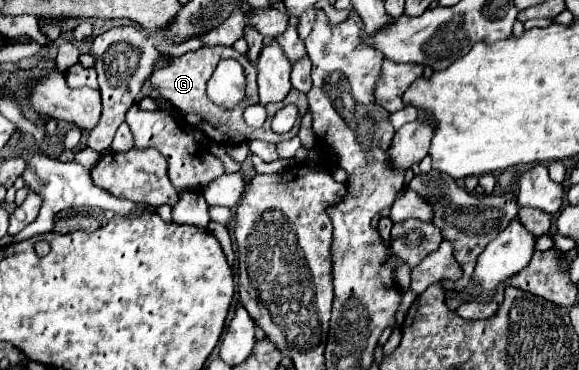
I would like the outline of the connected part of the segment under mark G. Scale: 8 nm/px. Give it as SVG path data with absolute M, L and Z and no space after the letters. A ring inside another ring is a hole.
M203 46L203 48L199 48L199 50L193 50L193 52L183 54L183 56L179 56L179 58L171 58L171 62L169 62L167 66L155 70L155 72L151 74L151 86L157 88L159 94L161 94L163 98L167 98L167 100L181 112L181 116L183 116L183 120L185 120L187 126L191 126L191 128L195 128L195 130L201 130L207 138L211 138L211 140L217 142L217 144L237 146L237 144L251 142L251 140L265 140L265 142L277 144L277 142L283 142L283 140L289 140L289 138L297 136L299 126L301 126L301 118L303 118L305 112L307 112L307 98L305 98L305 94L299 94L299 92L295 92L293 88L289 90L289 94L285 96L283 102L279 102L279 104L267 104L267 106L265 106L265 110L267 110L267 120L265 120L265 124L263 124L261 128L253 130L253 128L249 128L249 126L245 124L245 120L243 120L243 110L245 110L245 106L259 102L255 76L257 76L257 66L251 64L251 62L247 60L247 56L239 54L235 48L227 48L227 46ZM223 58L235 58L235 60L239 60L241 66L245 68L245 80L247 80L247 94L245 94L243 102L239 104L239 108L235 108L235 110L231 110L231 112L229 112L229 110L223 110L223 108L217 108L215 104L207 102L207 98L205 98L205 82L207 82L207 78L213 74L217 62L223 60ZM285 104L297 104L297 108L299 108L299 118L297 118L295 126L291 128L291 132L287 132L287 134L275 134L269 124L271 124L271 118L273 118L275 110L283 108Z

